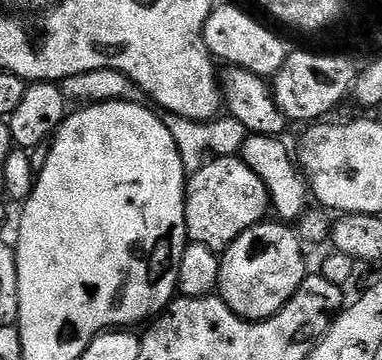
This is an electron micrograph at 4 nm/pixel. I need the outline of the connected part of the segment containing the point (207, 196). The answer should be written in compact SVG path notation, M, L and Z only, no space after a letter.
M237 156L210 159L198 172L188 177L185 186L185 235L192 243L202 244L212 252L222 253L251 226L262 223L266 219L265 211L270 211L269 191L263 186L259 174L251 170Z

